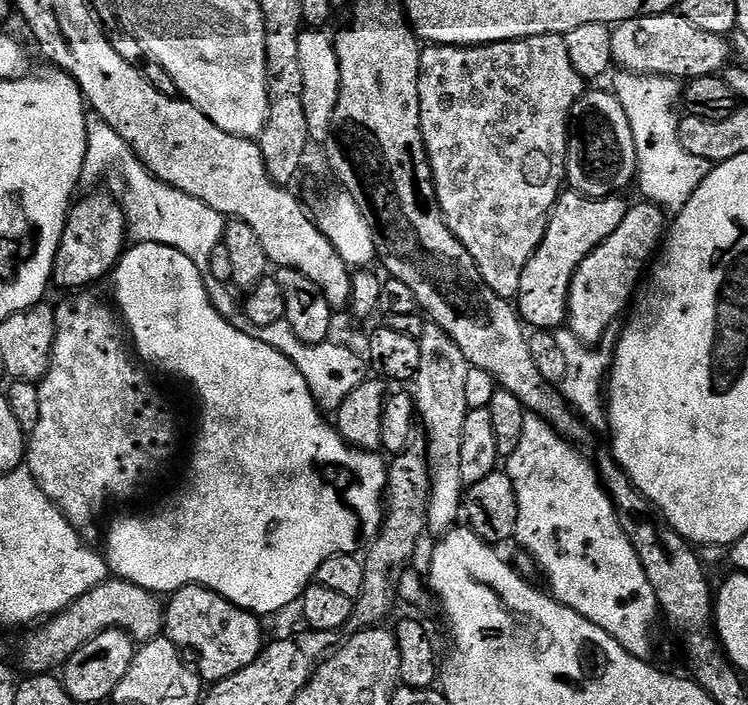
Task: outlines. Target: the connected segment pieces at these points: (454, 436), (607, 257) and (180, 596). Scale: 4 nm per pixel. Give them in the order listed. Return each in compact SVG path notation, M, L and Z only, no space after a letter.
M434 323L424 325L424 333L419 336L420 349L422 350L422 362L418 362L416 379L414 381L414 403L419 423L424 423L428 431L426 439L426 451L428 454L428 473L432 479L432 493L428 499L428 526L427 531L433 532L433 537L439 538L445 532L451 532L457 527L462 516L462 497L466 486L462 482L462 429L466 426L466 414L470 410L466 402L466 374L469 370L469 362L458 350L458 346Z
M639 203L629 207L626 218L622 218L622 226L618 226L618 230L614 230L606 242L599 244L580 263L572 279L568 291L566 328L589 346L599 345L599 340L607 334L612 322L625 315L624 307L633 303L638 285L665 239L664 209L657 204Z
M198 584L179 588L177 592L171 593L169 600L172 601L167 601L164 610L163 635L167 636L170 642L174 642L174 646L179 648L181 653L187 654L190 660L190 655L192 655L193 661L191 660L191 663L201 681L215 682L230 678L234 674L238 674L238 670L250 666L250 662L254 662L260 657L266 644L264 632L260 629L261 617L234 606L226 598L219 596L217 592L211 592L208 588L201 588Z

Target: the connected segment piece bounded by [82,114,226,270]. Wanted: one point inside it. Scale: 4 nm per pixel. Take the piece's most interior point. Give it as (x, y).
(155, 212)

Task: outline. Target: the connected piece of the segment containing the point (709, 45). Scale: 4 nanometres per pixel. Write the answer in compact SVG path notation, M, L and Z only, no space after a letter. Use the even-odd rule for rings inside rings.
M675 11L663 12L657 16L636 16L633 20L623 20L612 28L612 58L617 69L637 72L643 76L671 76L681 82L723 73L729 67L728 59L732 56L732 48L728 43L723 36L698 30Z

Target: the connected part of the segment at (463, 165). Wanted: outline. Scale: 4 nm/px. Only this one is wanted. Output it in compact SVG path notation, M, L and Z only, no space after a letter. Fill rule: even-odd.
M560 34L527 36L521 40L503 40L497 44L475 44L473 48L459 48L457 44L428 44L420 53L420 129L432 167L436 201L440 204L444 221L448 223L458 242L466 246L470 258L474 258L486 286L490 286L490 290L494 290L494 294L498 294L503 300L515 301L522 286L522 270L526 270L526 262L530 262L530 258L538 250L546 234L552 207L556 205L556 200L565 187L568 171L568 129L572 107L585 91L586 81L578 74L578 70L574 70L574 62L570 62L570 53L566 51L566 42Z

